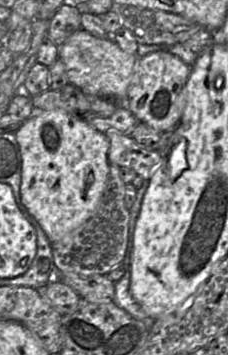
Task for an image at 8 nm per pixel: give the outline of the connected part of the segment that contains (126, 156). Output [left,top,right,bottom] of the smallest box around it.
[105,130,164,182]

